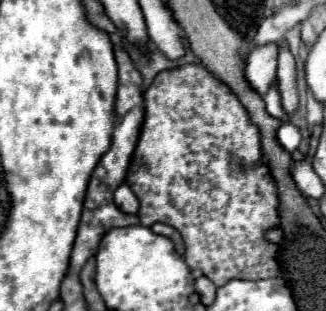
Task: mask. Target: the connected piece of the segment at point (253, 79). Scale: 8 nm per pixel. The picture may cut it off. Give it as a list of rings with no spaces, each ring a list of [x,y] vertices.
[[[277,44],[253,48],[245,60],[245,80],[259,94],[267,94],[277,78]]]

